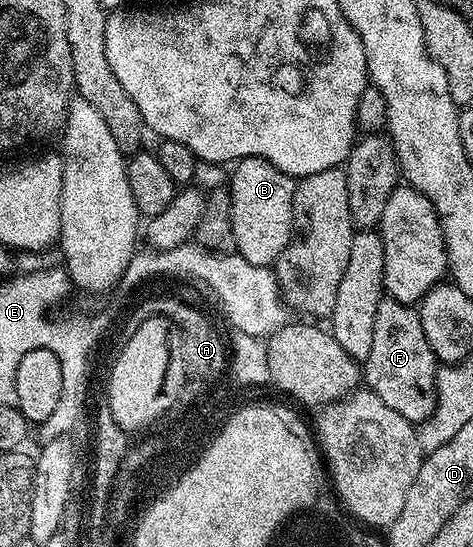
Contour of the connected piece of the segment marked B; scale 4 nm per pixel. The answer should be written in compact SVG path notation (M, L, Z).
M257 156L235 161L230 181L229 196L232 203L233 236L235 251L246 262L263 268L275 265L276 259L284 253L294 239L294 190L297 181L278 166Z

